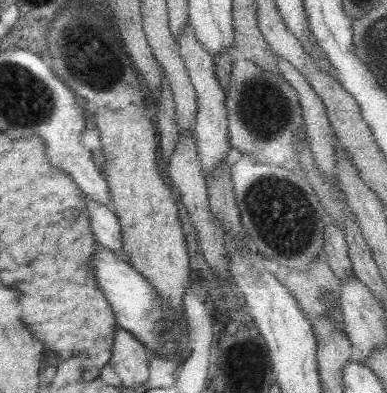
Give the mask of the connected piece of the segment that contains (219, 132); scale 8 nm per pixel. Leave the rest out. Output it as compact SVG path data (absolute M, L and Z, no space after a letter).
M187 23L182 34L178 35L178 39L175 39L175 41L197 98L197 111L194 115L192 136L194 137L201 173L207 179L209 178L207 175L210 175L224 161L227 153L232 149L228 142L228 123L226 120L226 107L224 106L225 95L218 79L215 77L212 56L198 44Z

